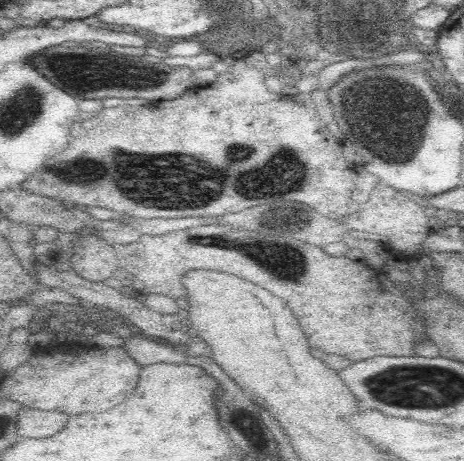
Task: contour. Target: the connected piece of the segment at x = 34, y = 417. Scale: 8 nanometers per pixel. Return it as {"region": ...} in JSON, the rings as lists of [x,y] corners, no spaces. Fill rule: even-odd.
{"region":[[[22,407],[18,411],[16,427],[20,437],[48,437],[60,431],[68,421],[68,415],[64,413],[48,413],[40,409],[28,409]]]}

